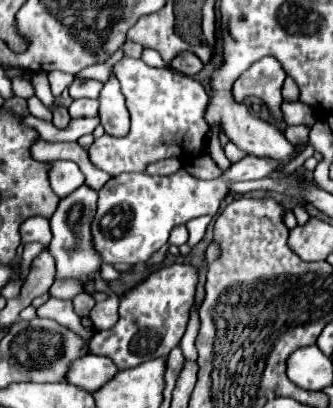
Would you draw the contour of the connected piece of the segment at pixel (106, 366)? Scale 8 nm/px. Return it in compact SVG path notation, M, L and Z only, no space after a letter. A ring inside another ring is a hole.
M88 352L88 356L80 356L80 360L72 362L72 368L68 368L68 376L64 376L64 380L68 384L94 392L102 384L106 384L116 372L118 368L114 366L112 360L108 360L106 356L96 356Z

